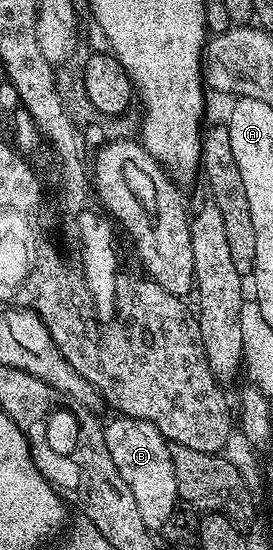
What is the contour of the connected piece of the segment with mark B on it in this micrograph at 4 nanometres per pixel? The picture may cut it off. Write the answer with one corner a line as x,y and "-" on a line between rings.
112,418
116,419
104,423
106,449
110,449
110,457
114,457
114,465
118,465
122,481
130,485
130,493
134,493
134,501
138,501
138,513
142,513
142,521
146,521
148,530
153,533
163,532
170,513
174,513
178,505
178,481
174,481
170,444
150,421

